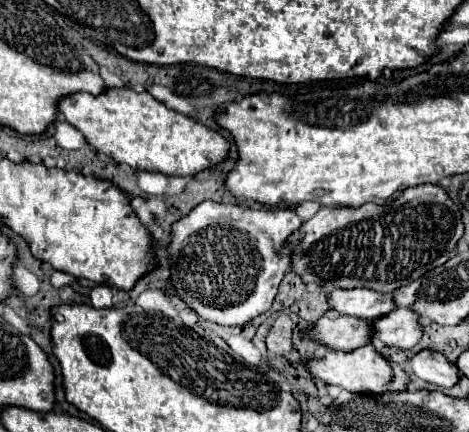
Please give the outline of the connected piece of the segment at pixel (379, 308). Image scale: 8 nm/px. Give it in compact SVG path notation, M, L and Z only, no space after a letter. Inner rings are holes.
M365 288L335 290L329 296L329 304L339 314L349 314L365 320L379 320L385 314L389 314L393 308L397 308L391 294L381 294Z

